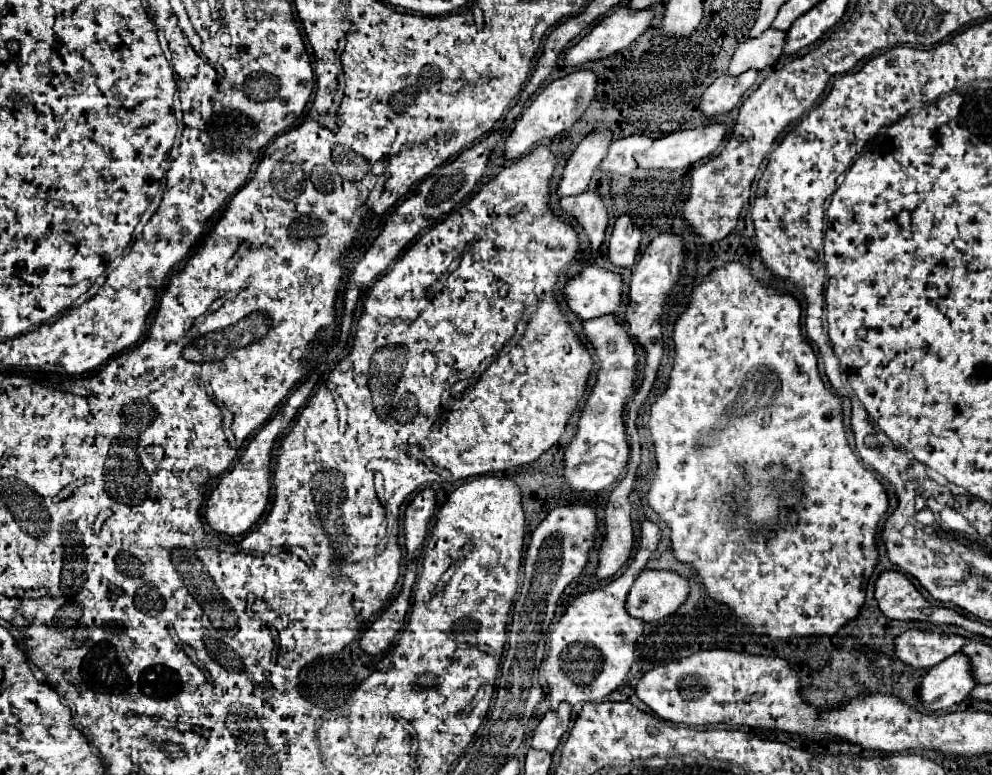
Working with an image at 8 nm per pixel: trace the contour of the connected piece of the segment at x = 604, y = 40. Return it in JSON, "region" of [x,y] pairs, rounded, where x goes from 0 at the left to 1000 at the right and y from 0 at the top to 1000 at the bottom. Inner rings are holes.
{"region":[[[627,6],[623,9],[617,19],[609,22],[607,27],[603,27],[599,32],[599,37],[587,48],[581,61],[575,61],[571,66],[571,84],[577,84],[577,86],[585,86],[589,84],[591,79],[599,79],[599,76],[607,76],[607,74],[613,74],[629,61],[633,61],[637,53],[641,53],[657,30],[659,25],[659,9],[651,9],[651,12],[637,12],[635,14],[635,6]]]}

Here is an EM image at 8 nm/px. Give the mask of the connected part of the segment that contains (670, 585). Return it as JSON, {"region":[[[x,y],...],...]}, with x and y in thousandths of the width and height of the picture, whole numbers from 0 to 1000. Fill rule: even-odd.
{"region":[[[651,734],[639,750],[631,786],[635,794],[641,794],[651,804],[663,801],[681,791],[681,786],[692,775],[694,763],[694,747],[681,737]]]}

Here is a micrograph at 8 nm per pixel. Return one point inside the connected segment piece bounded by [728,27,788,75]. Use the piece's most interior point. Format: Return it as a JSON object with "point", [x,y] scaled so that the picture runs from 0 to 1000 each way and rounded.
{"point":[769,66]}

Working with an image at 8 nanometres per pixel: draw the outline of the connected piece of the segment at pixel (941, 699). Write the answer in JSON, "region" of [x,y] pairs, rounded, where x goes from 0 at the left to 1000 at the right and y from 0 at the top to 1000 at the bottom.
{"region":[[[966,840],[966,845],[960,845],[935,866],[927,884],[927,902],[935,917],[948,917],[972,905],[982,886],[984,879],[978,866],[978,850]]]}

